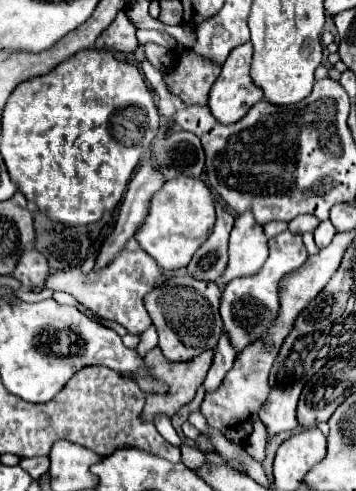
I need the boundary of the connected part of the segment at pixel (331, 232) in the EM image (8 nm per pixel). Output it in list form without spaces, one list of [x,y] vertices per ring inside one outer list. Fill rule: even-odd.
[[[325,220],[325,222],[321,222],[321,224],[317,226],[317,230],[315,230],[313,234],[315,234],[315,244],[317,244],[317,248],[325,248],[325,246],[331,244],[331,240],[333,240],[333,236],[335,236],[335,228],[333,228],[333,224],[331,224],[329,220]]]

